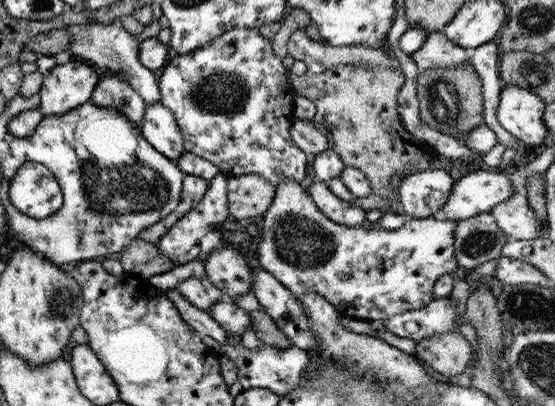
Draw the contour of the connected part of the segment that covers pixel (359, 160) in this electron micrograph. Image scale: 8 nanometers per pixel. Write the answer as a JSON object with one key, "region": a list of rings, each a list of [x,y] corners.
{"region":[[[346,63],[334,65],[313,77],[295,77],[289,65],[284,66],[295,96],[309,99],[314,104],[314,127],[326,137],[328,148],[338,154],[344,168],[358,169],[366,175],[372,195],[398,201],[398,193],[390,183],[394,175],[400,182],[402,177],[426,169],[440,169],[450,173],[452,169],[464,169],[466,161],[458,161],[457,158],[455,161],[438,154],[402,125],[395,96],[403,85],[404,75],[398,69],[364,69]]]}

